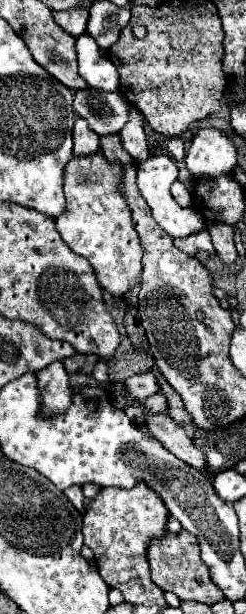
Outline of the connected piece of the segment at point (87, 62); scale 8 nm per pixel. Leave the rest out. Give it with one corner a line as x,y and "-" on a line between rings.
87,34
77,38
77,60
79,74
87,80
89,86
105,92
117,92
117,68
111,64
111,60
101,54
101,48

